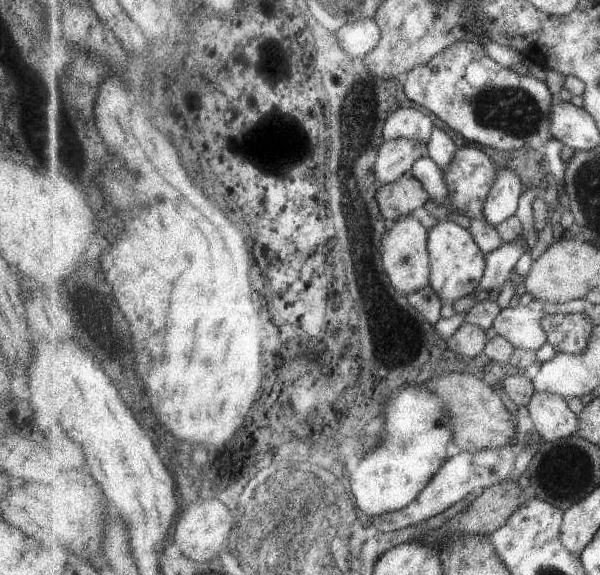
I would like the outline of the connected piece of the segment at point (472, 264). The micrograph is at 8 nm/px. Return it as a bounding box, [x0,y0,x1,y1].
[428,221,488,303]

